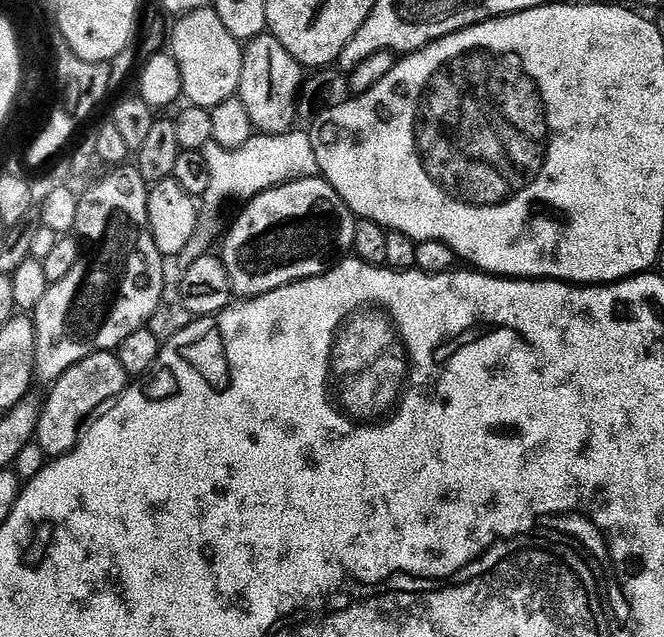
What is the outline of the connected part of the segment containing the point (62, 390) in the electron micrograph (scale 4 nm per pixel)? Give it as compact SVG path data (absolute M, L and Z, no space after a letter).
M115 351L94 353L84 361L70 366L54 380L51 385L52 393L49 394L44 408L42 404L42 411L36 421L35 443L40 444L48 458L67 456L80 443L86 421L115 402L129 383L130 377L126 370L122 370L122 362Z

